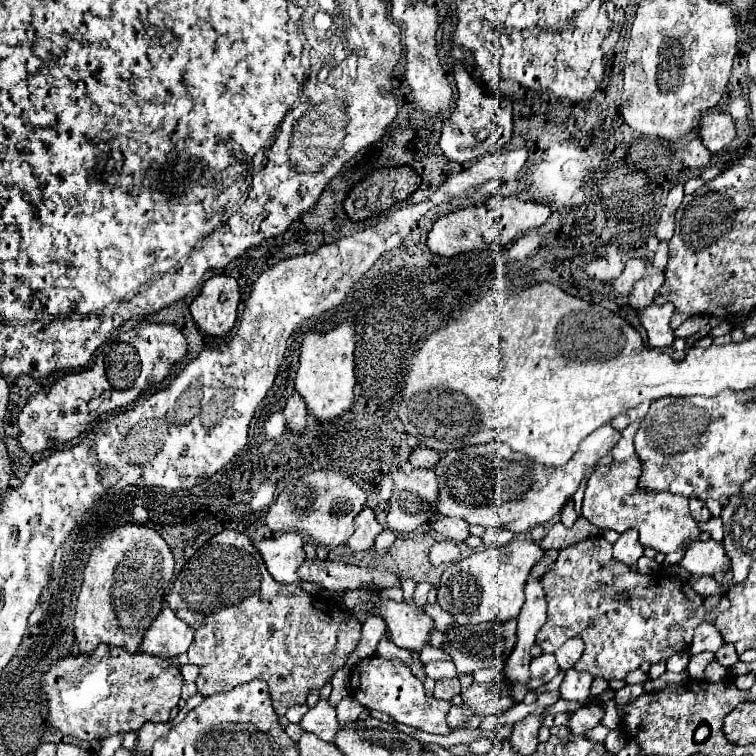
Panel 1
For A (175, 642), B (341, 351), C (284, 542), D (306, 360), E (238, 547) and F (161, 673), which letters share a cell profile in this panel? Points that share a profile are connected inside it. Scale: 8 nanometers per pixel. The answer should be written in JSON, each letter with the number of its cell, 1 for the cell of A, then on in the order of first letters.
{"A":1,"B":2,"C":3,"D":2,"E":4,"F":5}

